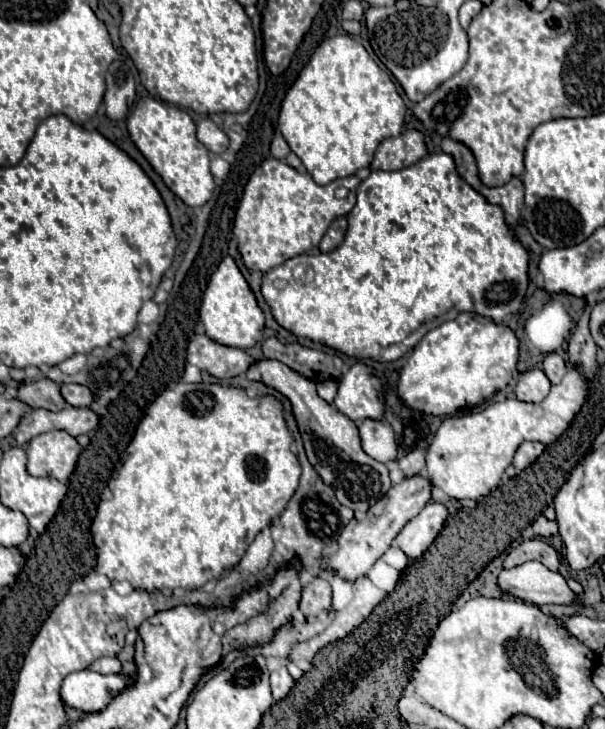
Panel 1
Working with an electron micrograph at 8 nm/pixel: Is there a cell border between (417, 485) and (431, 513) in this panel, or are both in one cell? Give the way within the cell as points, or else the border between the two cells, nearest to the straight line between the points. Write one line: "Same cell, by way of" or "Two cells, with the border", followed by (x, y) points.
Two cells, with the border (394, 542), (399, 531), (413, 517), (416, 517), (429, 501), (432, 501)

